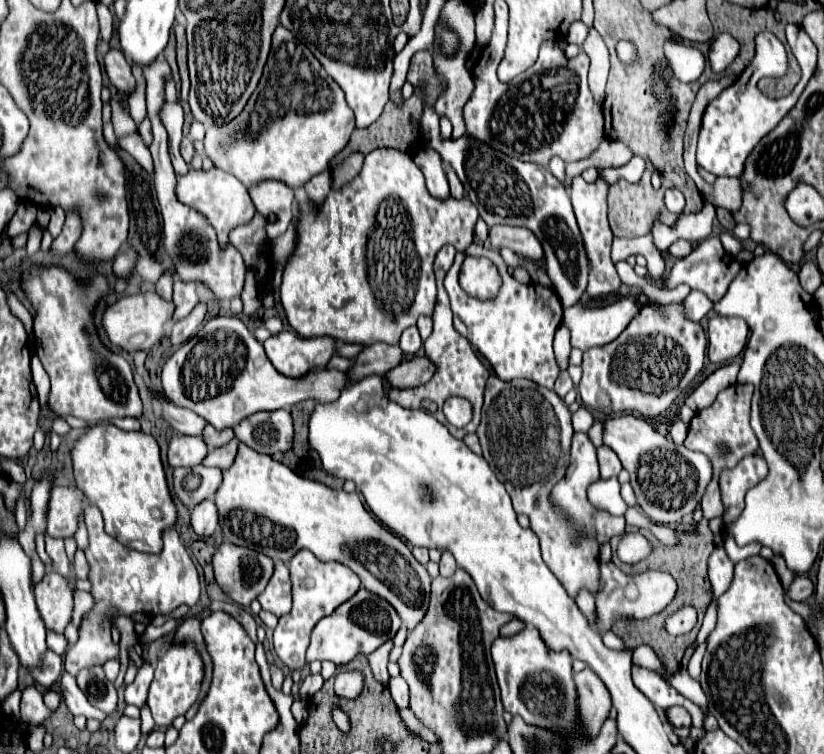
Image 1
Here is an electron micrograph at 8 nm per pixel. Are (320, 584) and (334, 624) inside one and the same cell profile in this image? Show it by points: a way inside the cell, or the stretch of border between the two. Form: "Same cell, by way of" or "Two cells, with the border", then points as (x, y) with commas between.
Two cells, with the border (306, 662), (306, 653), (315, 625), (323, 617), (332, 615), (333, 611), (336, 611), (345, 601), (351, 599), (362, 586)

